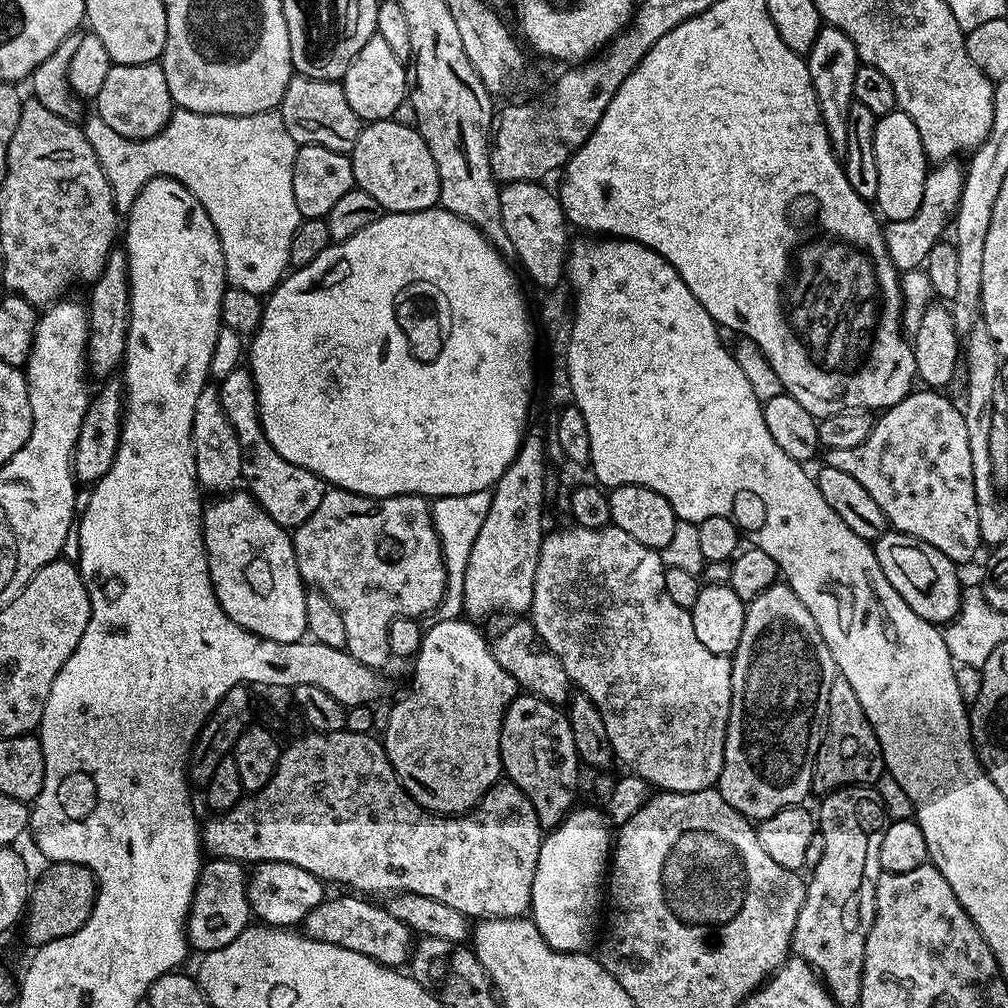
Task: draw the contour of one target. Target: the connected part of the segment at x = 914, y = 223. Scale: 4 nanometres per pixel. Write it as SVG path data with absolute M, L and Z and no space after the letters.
M959 159L939 161L929 171L926 186L922 190L922 206L914 215L905 220L890 220L883 225L886 250L894 262L896 271L901 274L912 272L916 267L927 265L930 250L941 243L944 231L949 231L950 225L955 221L956 211L962 198L964 189L964 174L966 171Z

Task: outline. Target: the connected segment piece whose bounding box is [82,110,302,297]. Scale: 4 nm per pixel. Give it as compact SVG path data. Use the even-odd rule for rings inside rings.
M176 110L173 111L172 117L168 120L168 125L161 132L145 140L126 138L122 134L117 134L112 127L106 126L106 122L102 122L100 116L95 114L89 116L88 121L86 121L87 119L83 121L82 127L90 146L94 150L94 154L98 158L98 162L102 166L102 170L106 174L106 178L110 182L110 190L114 194L117 213L127 214L131 210L134 206L134 198L142 190L142 186L146 186L146 182L150 182L159 176L174 178L178 182L182 182L182 186L186 186L186 190L190 190L190 194L194 194L194 198L198 198L198 202L202 202L206 214L210 214L210 222L214 222L214 230L218 230L220 235L222 254L224 255L224 275L231 287L238 290L250 290L250 294L263 297L284 279L290 268L288 262L290 258L290 242L294 238L294 230L298 230L302 217L298 210L298 202L294 202L294 158L296 157L298 145L294 138L290 138L279 111L259 112L253 116L203 116L197 112Z

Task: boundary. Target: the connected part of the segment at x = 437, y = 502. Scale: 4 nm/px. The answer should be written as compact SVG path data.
M491 491L474 494L454 494L437 496L431 501L432 528L440 540L440 549L444 555L444 565L448 575L448 585L444 588L444 597L437 602L434 613L436 620L454 620L464 616L464 575L470 562L470 549L478 539L478 530L486 522L486 514L492 501Z

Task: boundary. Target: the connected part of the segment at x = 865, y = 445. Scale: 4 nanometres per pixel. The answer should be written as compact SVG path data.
M913 390L893 408L885 408L873 423L870 434L850 450L827 450L823 463L834 470L846 470L882 506L889 525L922 542L930 542L957 566L968 564L982 548L978 526L978 498L974 494L974 462L970 456L970 434L964 413L955 408L940 390Z

